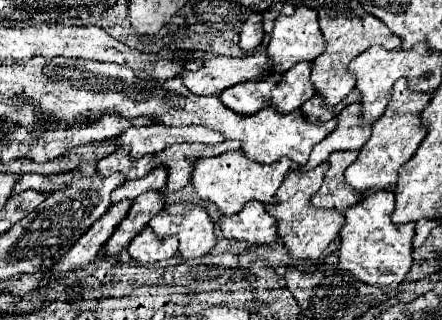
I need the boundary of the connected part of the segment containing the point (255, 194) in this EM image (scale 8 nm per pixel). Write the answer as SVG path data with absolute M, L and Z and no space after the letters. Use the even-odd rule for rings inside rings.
M241 150L227 152L217 158L203 158L195 162L195 170L191 176L191 184L201 200L213 202L219 206L223 214L237 214L247 202L259 200L263 204L277 204L277 188L281 186L285 174L291 170L293 162L289 158L281 158L275 164L259 164L249 160Z

